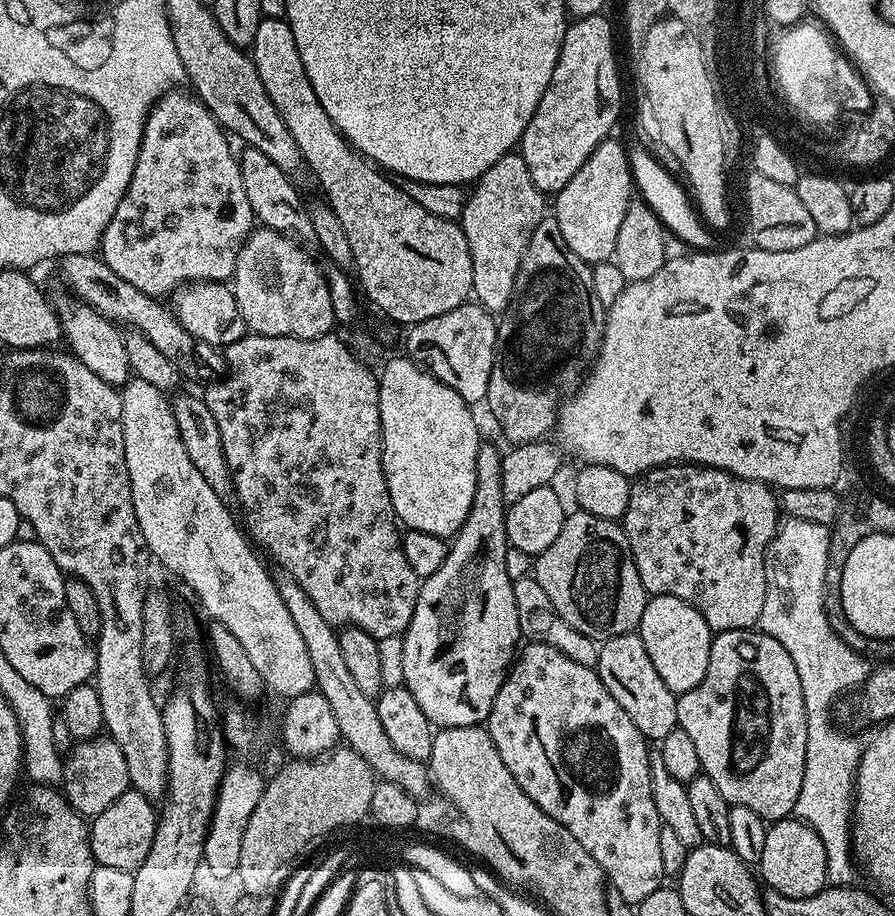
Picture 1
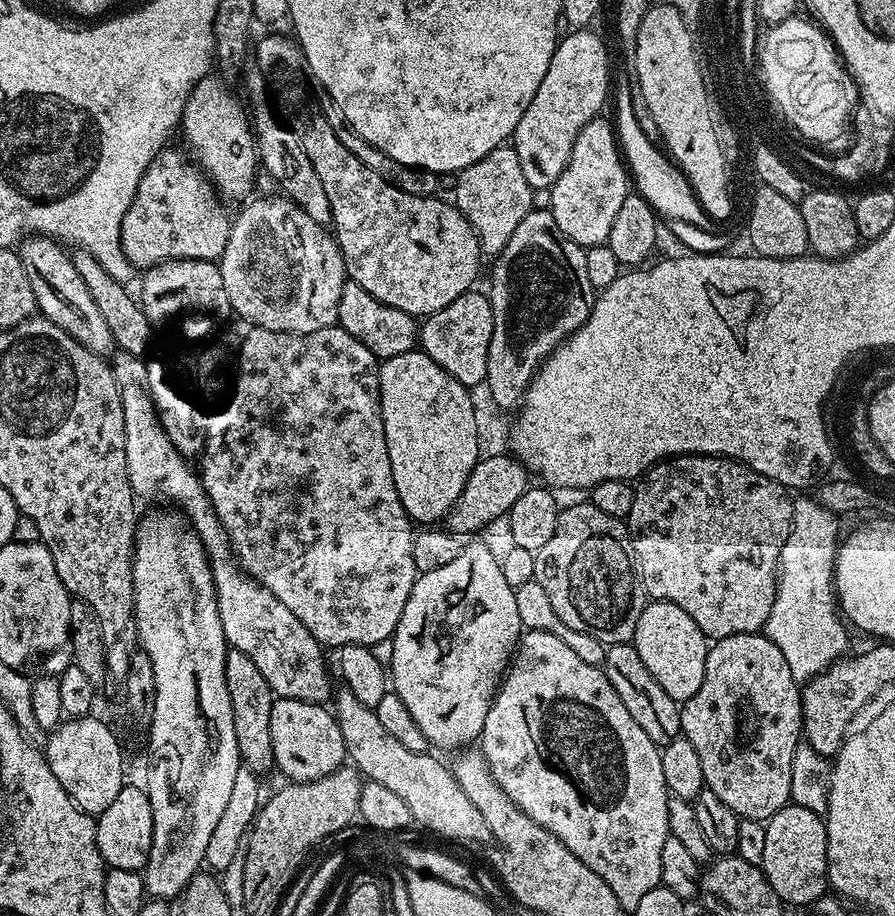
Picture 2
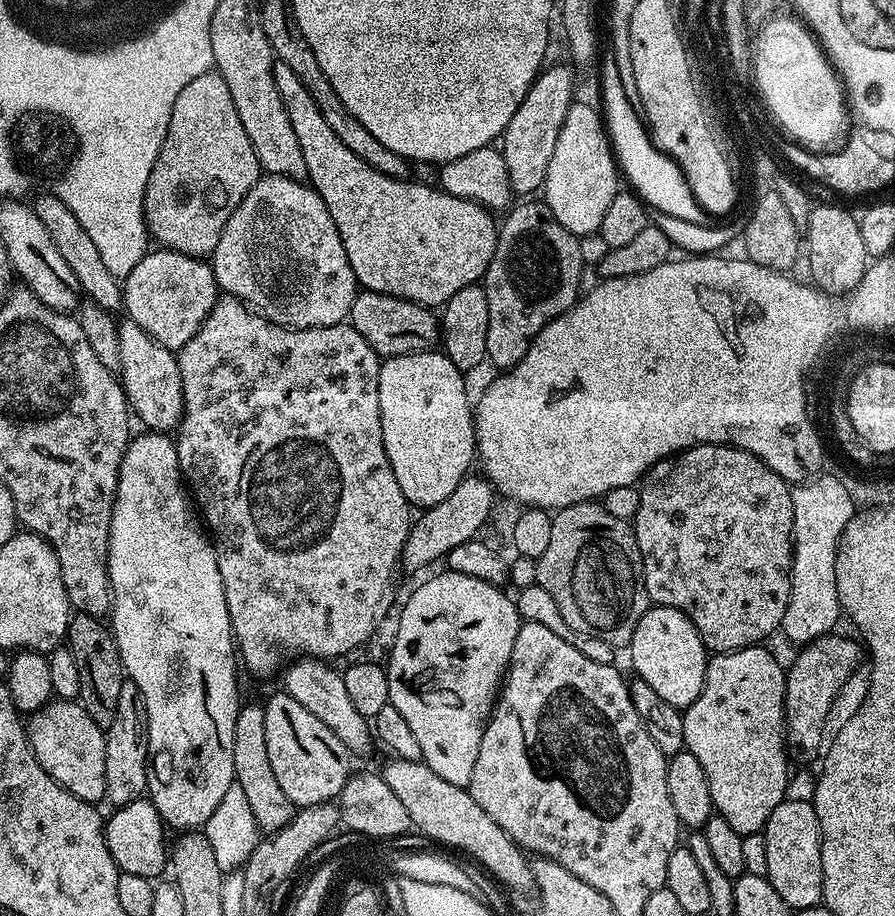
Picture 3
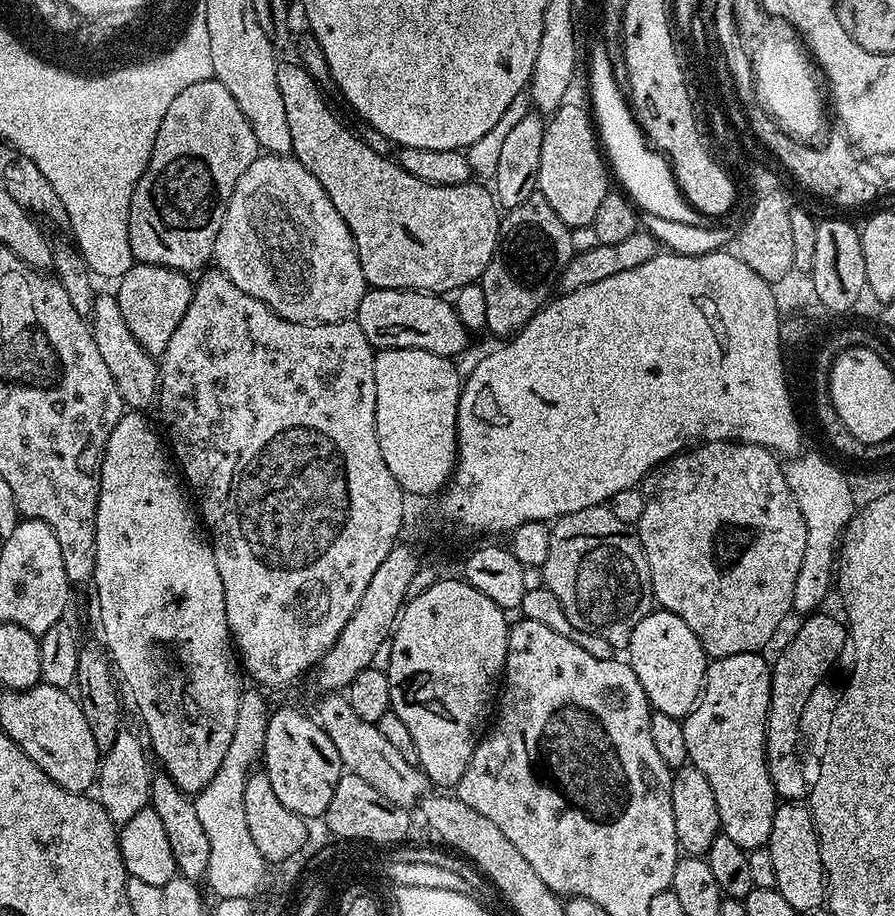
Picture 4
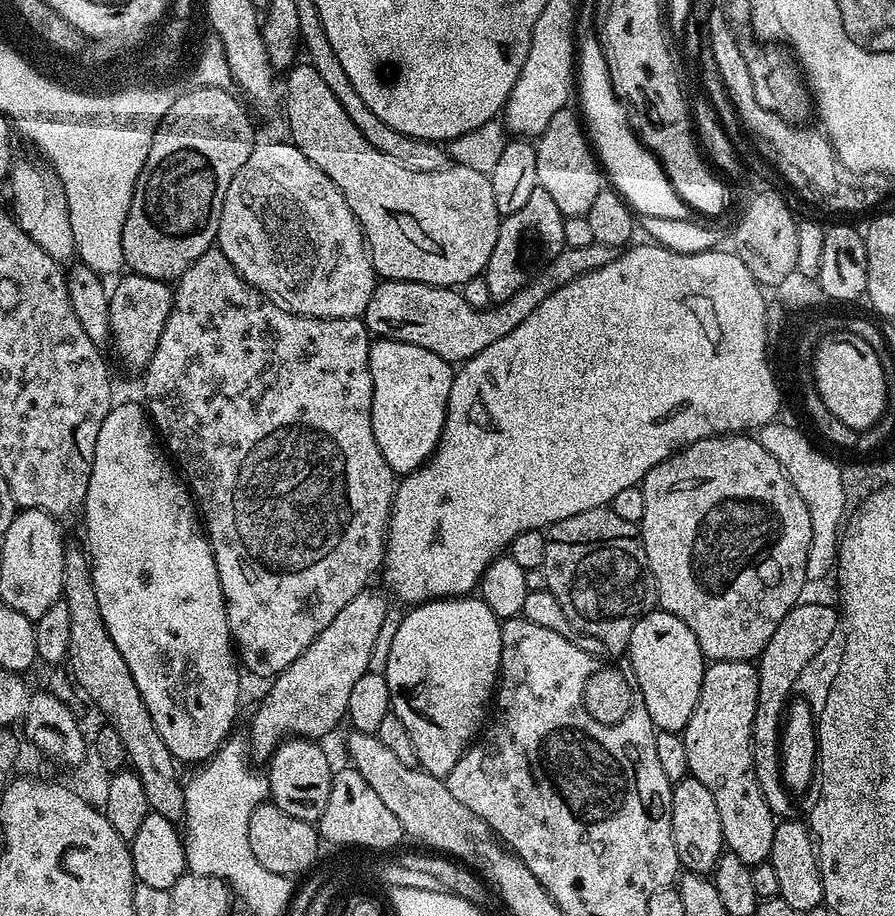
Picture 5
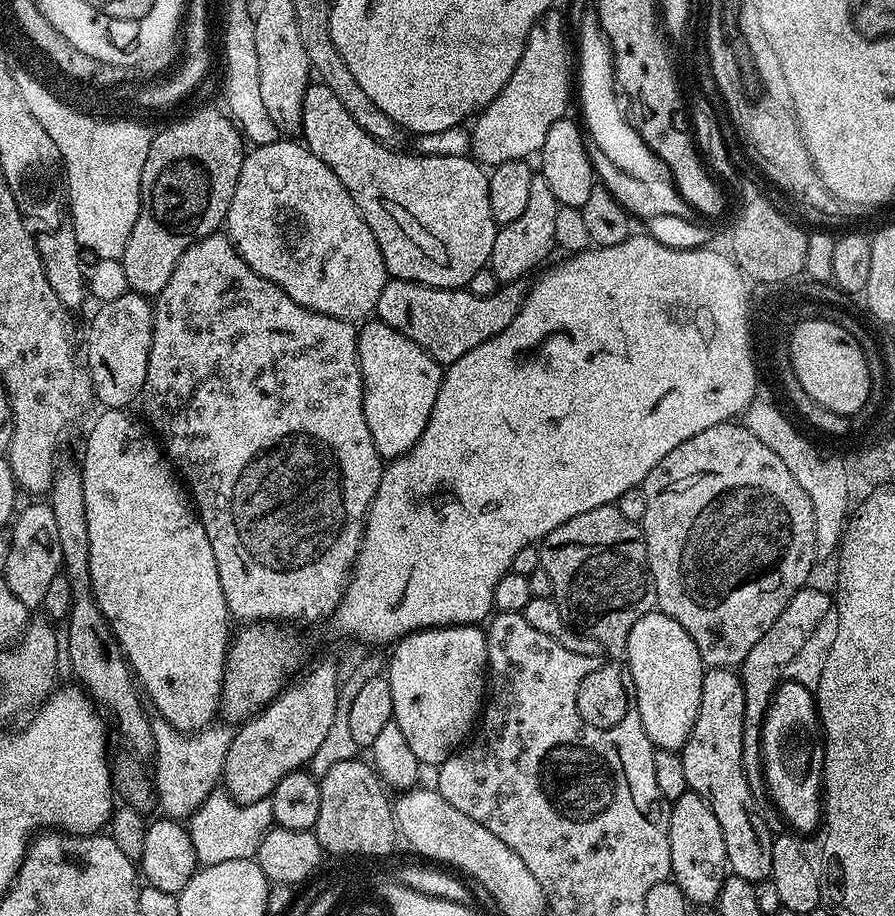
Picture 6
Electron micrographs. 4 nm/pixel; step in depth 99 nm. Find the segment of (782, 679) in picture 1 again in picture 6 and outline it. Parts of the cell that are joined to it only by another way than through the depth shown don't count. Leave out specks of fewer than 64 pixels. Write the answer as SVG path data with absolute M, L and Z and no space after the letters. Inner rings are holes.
M708 668L702 678L702 698L698 718L690 730L680 757L686 769L688 791L698 794L714 810L718 826L722 826L722 842L726 842L726 858L731 875L753 882L764 882L772 874L771 832L752 817L752 788L742 766L742 726L746 694L742 690L739 671L731 668Z

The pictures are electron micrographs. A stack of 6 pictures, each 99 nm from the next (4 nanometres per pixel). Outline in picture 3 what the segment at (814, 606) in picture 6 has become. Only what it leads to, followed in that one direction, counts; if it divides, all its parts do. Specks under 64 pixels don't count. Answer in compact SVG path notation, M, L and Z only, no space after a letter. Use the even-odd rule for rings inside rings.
M829 634L819 636L803 645L796 656L796 661L786 668L784 681L784 730L786 733L786 748L800 764L821 755L824 740L824 727L828 724L828 715L832 712L832 703L836 695L844 688L844 683L856 672L856 667L862 660L862 648L855 639L848 636Z

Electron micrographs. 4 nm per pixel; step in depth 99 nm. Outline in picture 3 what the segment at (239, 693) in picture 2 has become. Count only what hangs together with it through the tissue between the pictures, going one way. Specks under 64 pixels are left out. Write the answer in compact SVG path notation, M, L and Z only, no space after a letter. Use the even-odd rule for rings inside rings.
M243 705L235 720L234 772L236 783L242 786L246 800L254 813L257 827L266 834L281 829L294 815L294 806L286 798L278 778L271 769L266 747L265 714L263 705Z

